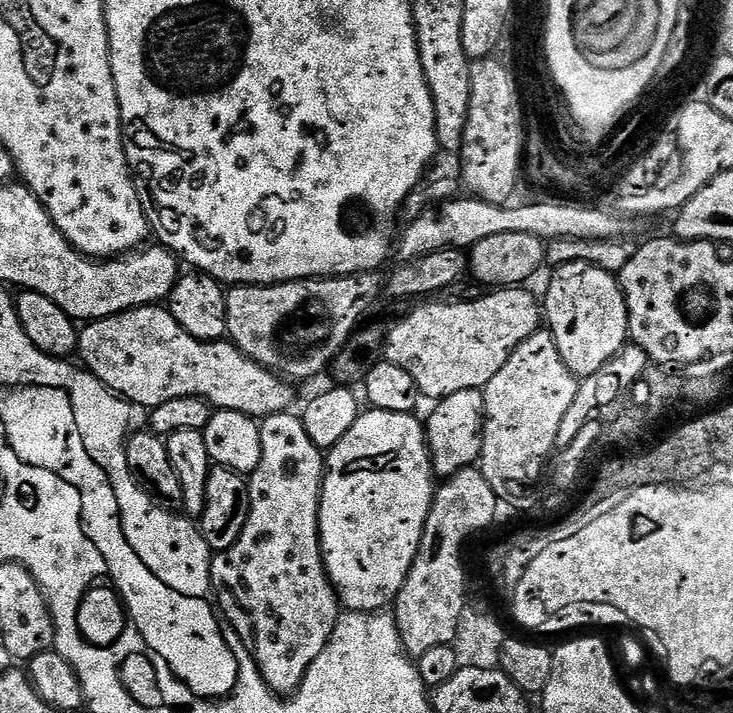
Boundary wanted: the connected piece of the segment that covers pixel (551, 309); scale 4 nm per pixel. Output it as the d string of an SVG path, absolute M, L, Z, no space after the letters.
M581 260L563 264L551 273L548 293L542 296L542 316L547 331L552 333L562 354L562 362L577 378L585 378L601 370L629 343L628 311L624 291L613 273L598 270Z

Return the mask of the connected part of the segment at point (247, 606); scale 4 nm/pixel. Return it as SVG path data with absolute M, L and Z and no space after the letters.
M291 411L275 412L273 416L263 417L259 421L262 434L262 458L258 466L250 473L248 480L248 517L246 526L227 552L215 553L212 557L212 590L216 593L216 603L228 625L238 634L252 654L256 662L256 668L260 671L260 677L266 681L268 687L277 694L291 694L299 688L304 676L310 670L314 658L318 658L320 651L328 645L332 639L332 631L336 621L342 612L342 605L336 598L336 591L332 589L332 583L328 580L328 571L324 568L324 556L320 553L320 485L324 483L324 469L326 456L321 448L310 442L310 434L306 434L306 426L299 415L292 416Z

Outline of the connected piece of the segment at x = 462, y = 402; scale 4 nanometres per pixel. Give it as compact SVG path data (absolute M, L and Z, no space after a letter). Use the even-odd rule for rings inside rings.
M481 389L458 390L458 394L445 396L435 405L436 408L426 416L426 431L428 434L428 453L432 456L432 470L437 477L453 476L458 470L473 467L479 461L484 437L484 393Z

